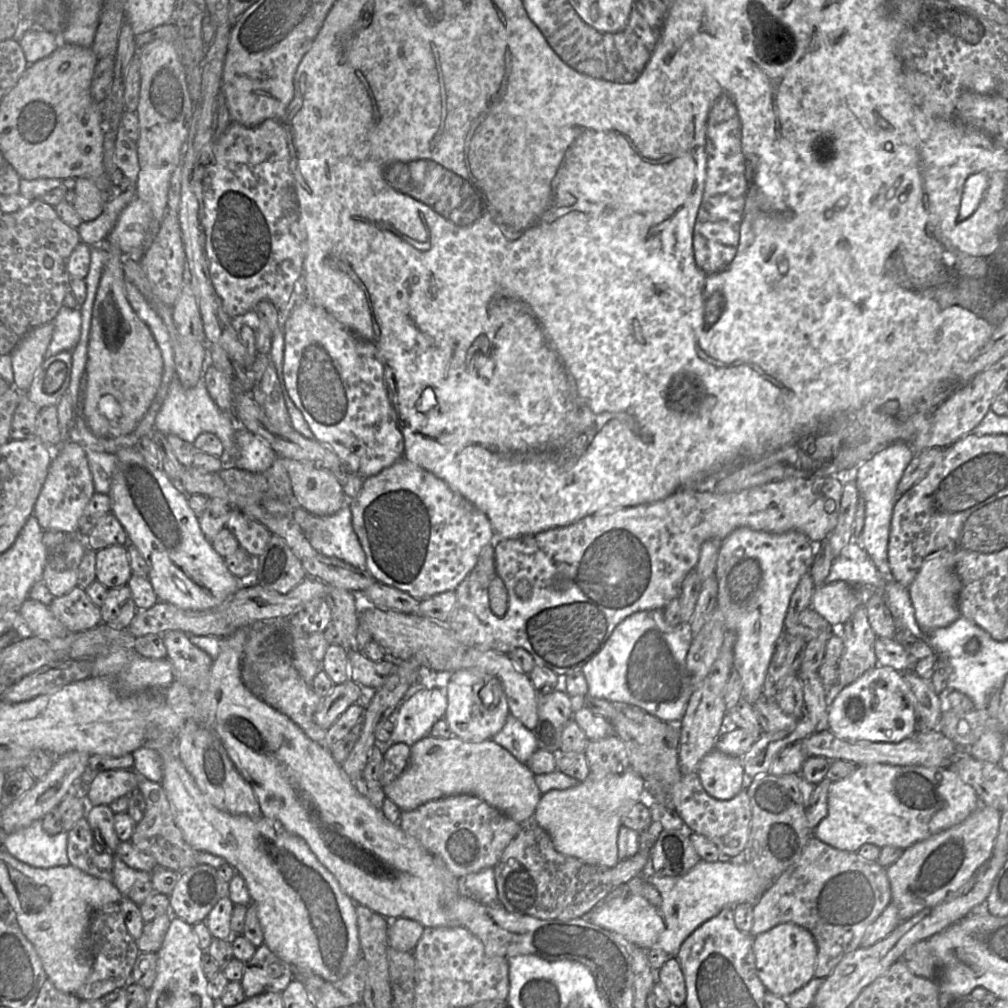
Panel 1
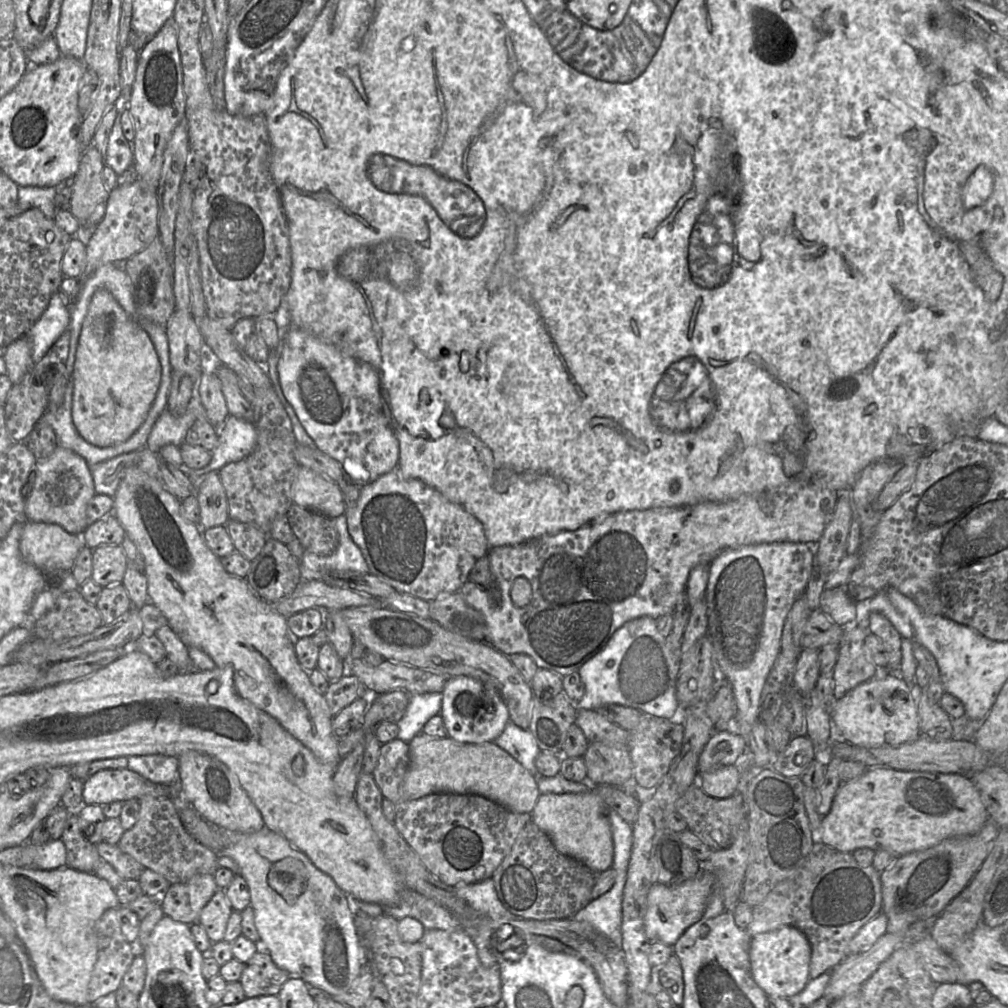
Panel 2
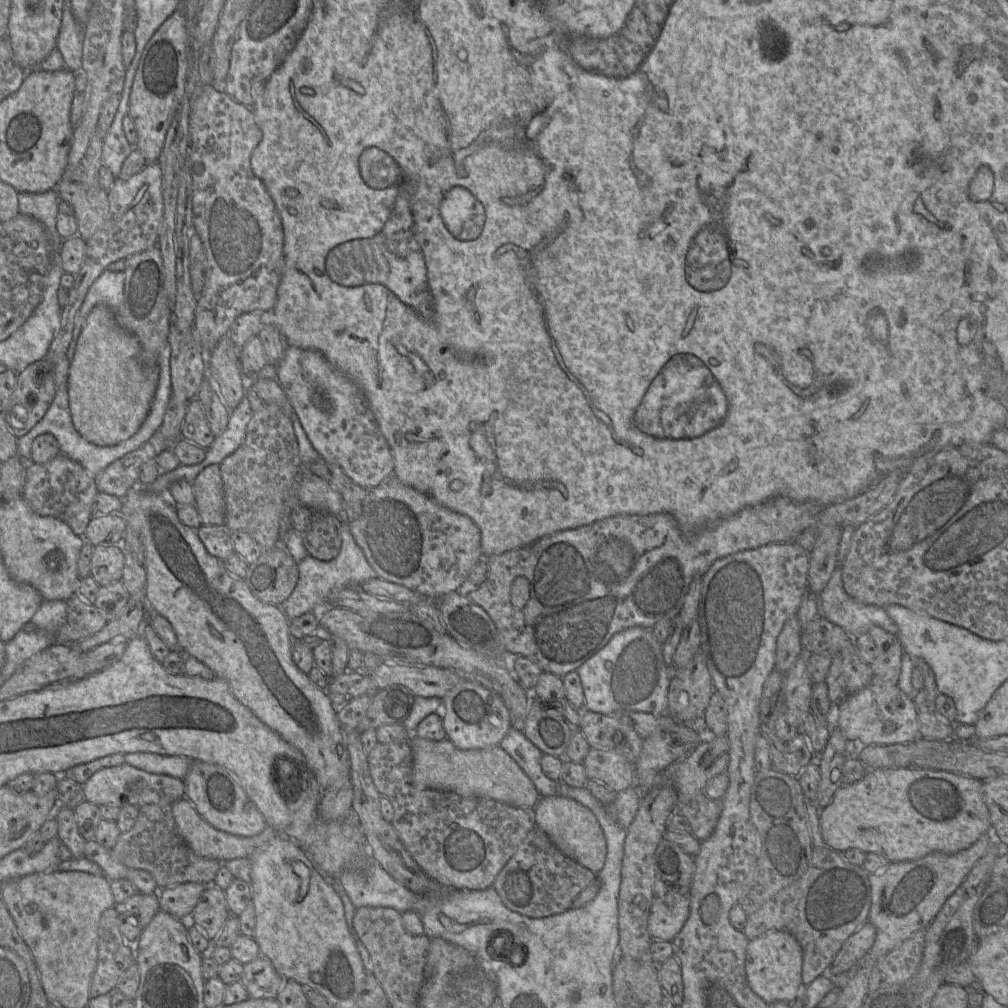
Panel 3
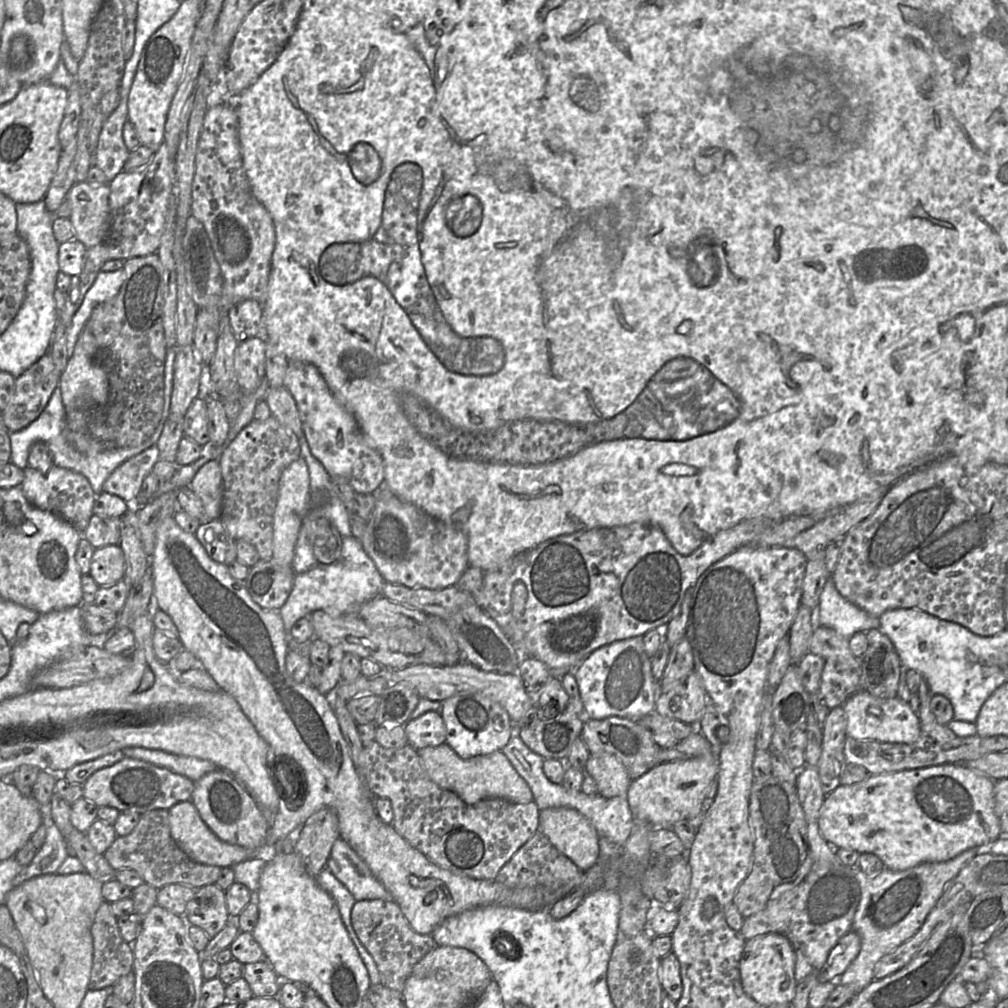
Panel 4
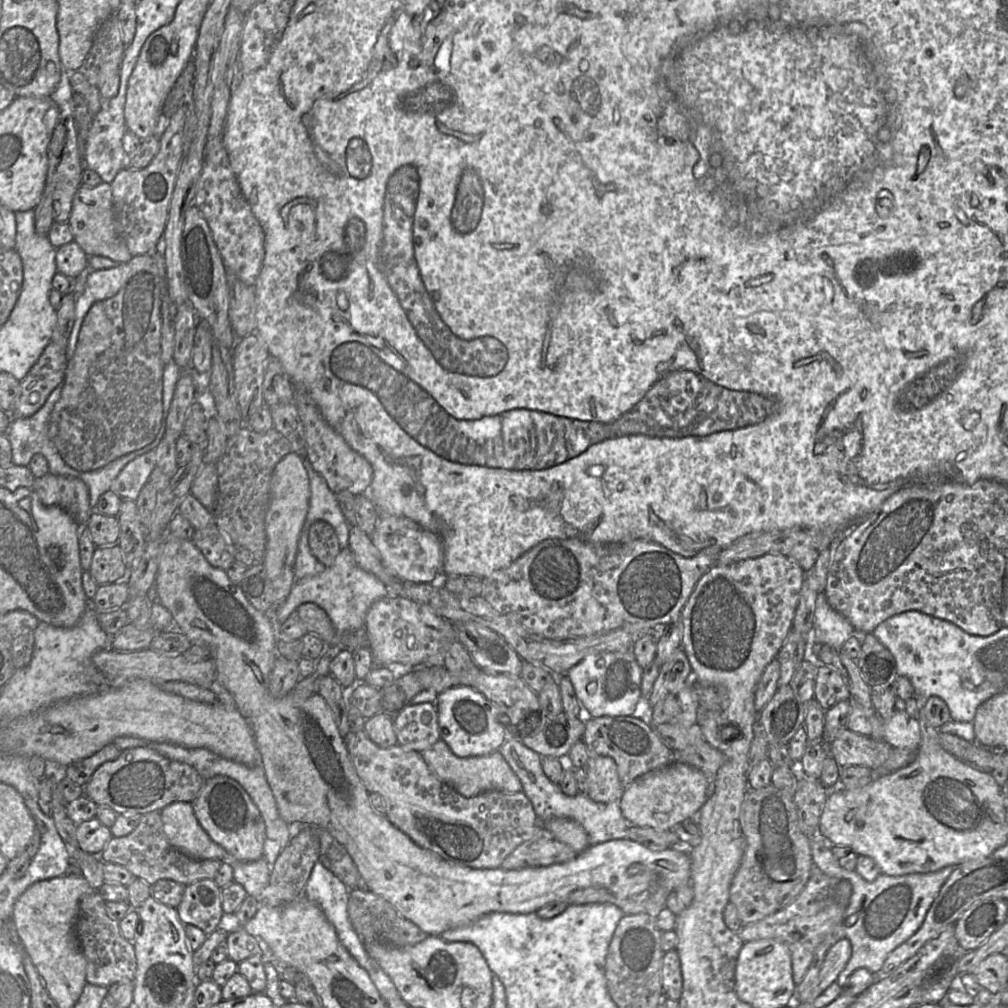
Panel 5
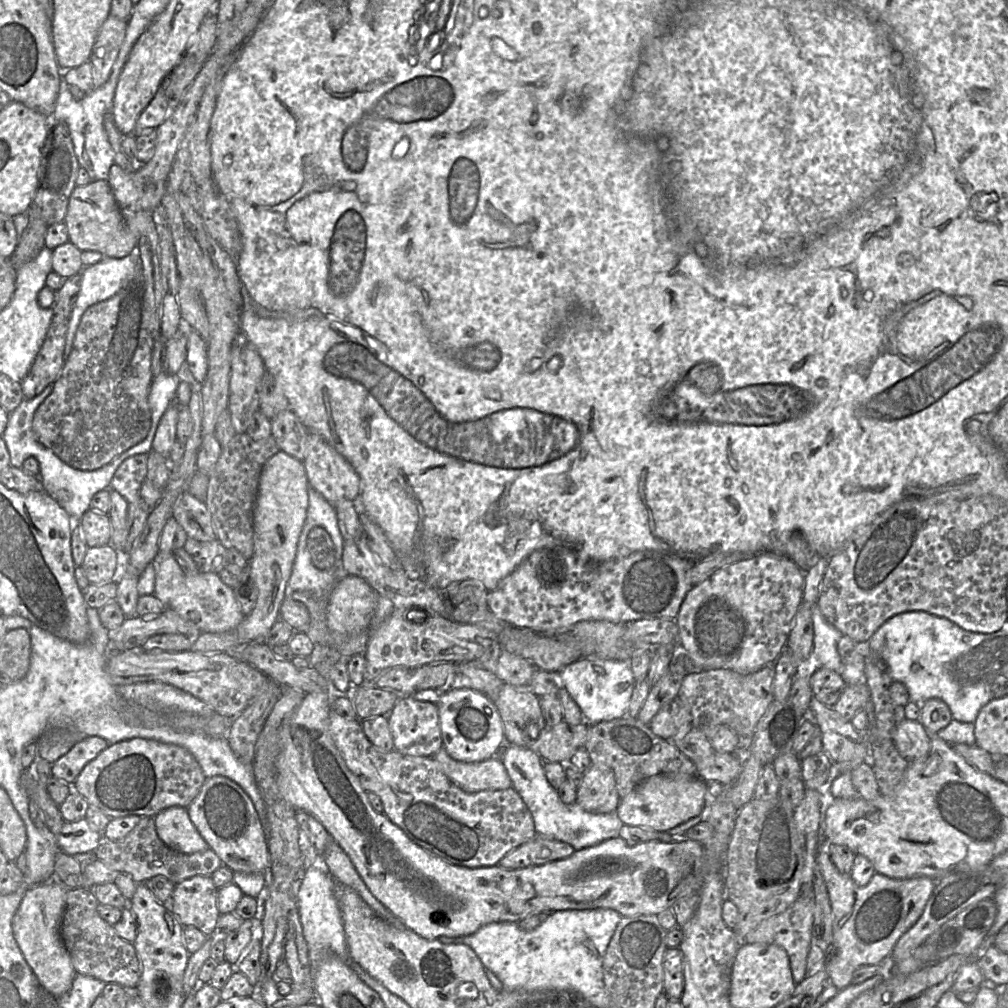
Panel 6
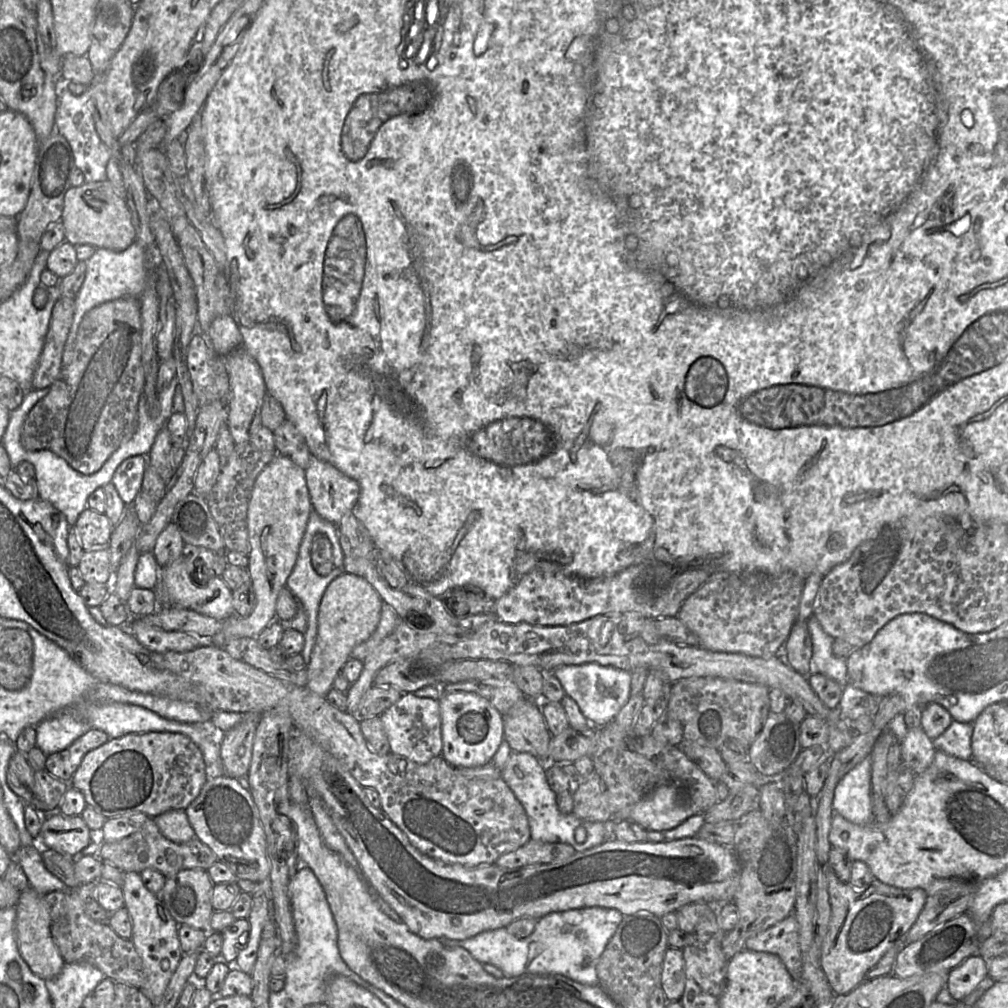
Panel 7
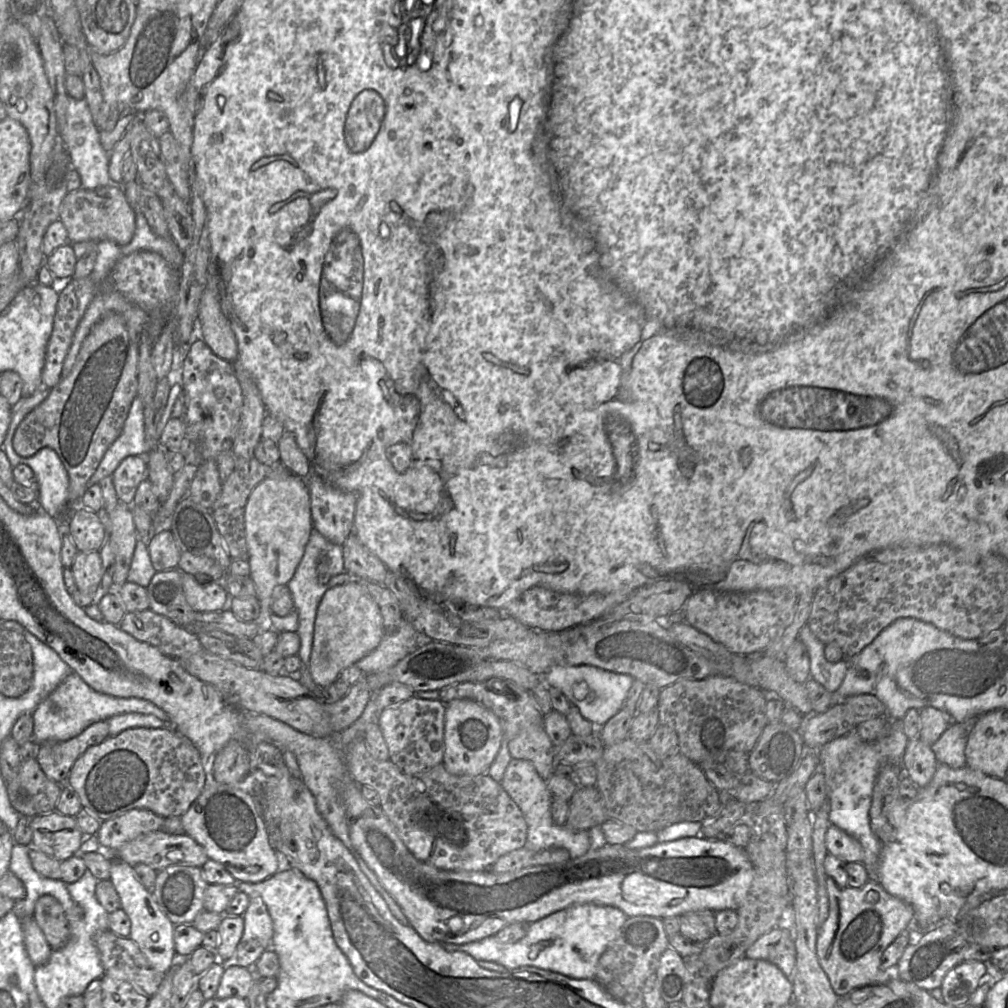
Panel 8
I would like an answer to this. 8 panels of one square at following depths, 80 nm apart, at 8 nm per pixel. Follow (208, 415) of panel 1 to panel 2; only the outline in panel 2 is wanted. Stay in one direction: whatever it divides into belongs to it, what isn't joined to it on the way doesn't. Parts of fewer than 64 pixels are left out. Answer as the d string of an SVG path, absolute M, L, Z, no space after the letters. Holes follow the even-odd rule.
M197 394L193 395L187 409L180 416L175 416L165 409L155 422L146 447L159 454L167 444L180 446L185 442L189 428L197 419L205 416L205 408Z

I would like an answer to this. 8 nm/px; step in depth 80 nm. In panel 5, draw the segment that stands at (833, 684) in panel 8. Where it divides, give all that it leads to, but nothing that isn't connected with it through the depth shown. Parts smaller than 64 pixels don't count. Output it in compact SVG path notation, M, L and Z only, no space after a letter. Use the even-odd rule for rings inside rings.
M824 592L819 593L816 600L810 649L803 660L809 659L818 663L818 657L812 651L812 641L816 644L827 644L835 649L841 649L843 644L856 634L851 623L828 604Z

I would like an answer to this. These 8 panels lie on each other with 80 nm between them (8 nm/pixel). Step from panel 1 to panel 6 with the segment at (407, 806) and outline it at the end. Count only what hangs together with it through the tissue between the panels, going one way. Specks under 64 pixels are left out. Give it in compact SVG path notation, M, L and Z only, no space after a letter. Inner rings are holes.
M442 747L433 758L444 774L465 792L505 790L512 787L512 781L500 756L481 762L465 763L451 758Z

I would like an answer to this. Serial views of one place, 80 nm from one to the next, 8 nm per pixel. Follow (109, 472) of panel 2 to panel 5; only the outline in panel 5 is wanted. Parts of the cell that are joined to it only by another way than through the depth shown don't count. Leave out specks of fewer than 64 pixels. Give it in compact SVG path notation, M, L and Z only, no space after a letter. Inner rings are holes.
M155 450L136 457L119 472L113 480L110 490L123 500L135 502L155 467Z

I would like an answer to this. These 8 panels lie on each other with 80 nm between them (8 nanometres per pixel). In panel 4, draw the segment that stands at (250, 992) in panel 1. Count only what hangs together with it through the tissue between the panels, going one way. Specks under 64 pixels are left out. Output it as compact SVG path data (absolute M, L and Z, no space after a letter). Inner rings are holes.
M267 960L245 964L242 977L249 984L253 996L278 998L282 981Z

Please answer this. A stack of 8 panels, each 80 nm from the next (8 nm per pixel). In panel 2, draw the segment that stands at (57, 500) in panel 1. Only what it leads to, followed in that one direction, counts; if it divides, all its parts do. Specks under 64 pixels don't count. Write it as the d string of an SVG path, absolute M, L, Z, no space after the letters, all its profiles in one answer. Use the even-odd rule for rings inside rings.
M58 447L47 458L37 461L34 473L35 482L25 497L25 520L57 524L70 534L82 536L87 528L87 506L96 494L86 460L70 449Z

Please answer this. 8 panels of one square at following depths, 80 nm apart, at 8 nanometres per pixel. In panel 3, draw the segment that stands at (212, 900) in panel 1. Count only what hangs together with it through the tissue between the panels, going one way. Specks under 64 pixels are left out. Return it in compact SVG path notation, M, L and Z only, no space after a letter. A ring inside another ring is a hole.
M186 882L159 889L159 907L181 921L188 921L206 885Z

